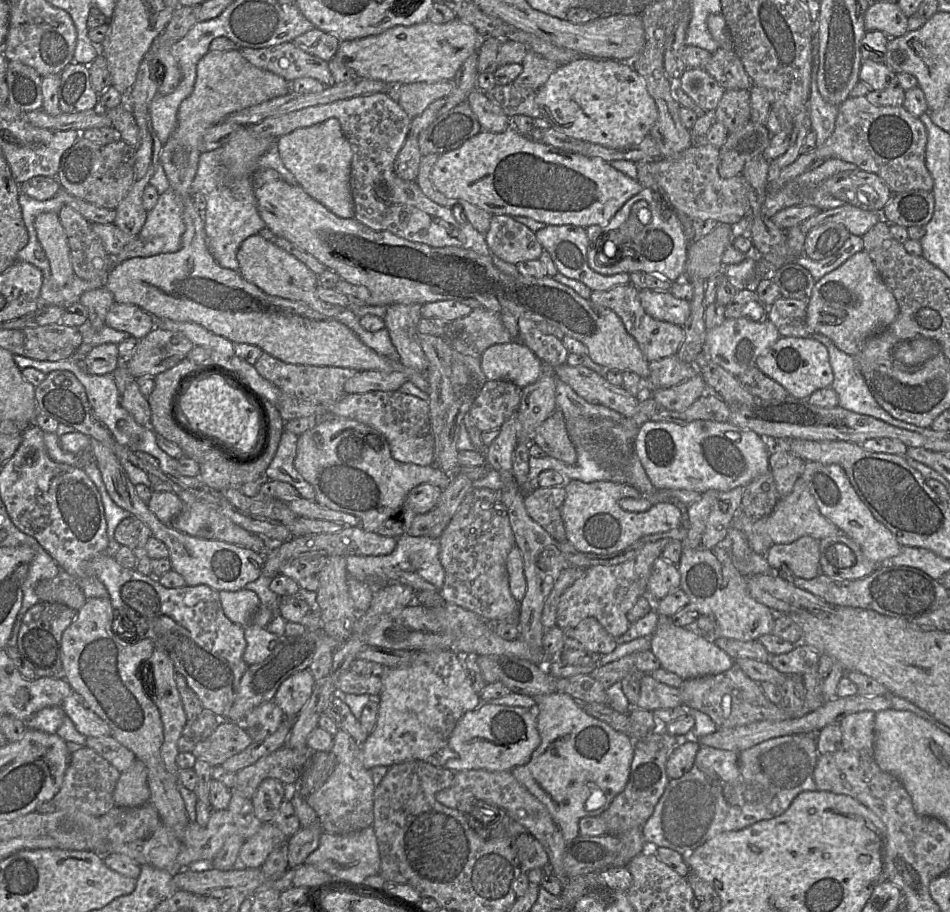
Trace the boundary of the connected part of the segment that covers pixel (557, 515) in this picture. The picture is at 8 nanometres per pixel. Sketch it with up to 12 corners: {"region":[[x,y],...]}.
{"region":[[565,486],[525,494],[529,516],[558,543],[567,541],[561,516]]}

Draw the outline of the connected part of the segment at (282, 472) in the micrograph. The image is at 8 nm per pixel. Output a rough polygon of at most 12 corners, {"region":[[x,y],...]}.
{"region":[[284,431],[267,468],[269,480],[287,482],[316,499],[314,487],[294,461],[299,436]]}

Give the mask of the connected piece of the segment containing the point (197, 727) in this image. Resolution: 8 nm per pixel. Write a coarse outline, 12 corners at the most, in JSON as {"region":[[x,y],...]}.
{"region":[[207,709],[188,721],[178,740],[179,752],[192,752],[221,721]]}

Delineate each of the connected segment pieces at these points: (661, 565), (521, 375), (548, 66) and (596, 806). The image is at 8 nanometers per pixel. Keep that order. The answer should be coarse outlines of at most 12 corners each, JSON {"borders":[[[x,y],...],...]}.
{"borders":[[[657,558],[648,579],[648,594],[661,600],[680,588],[678,565]],[[519,340],[481,355],[487,380],[520,388],[536,382],[543,362]],[[527,51],[516,87],[538,90],[559,65]],[[566,693],[511,773],[568,845],[624,790],[635,742]]]}

